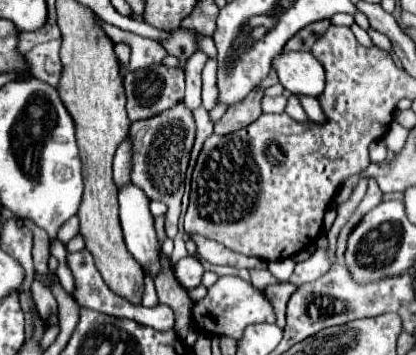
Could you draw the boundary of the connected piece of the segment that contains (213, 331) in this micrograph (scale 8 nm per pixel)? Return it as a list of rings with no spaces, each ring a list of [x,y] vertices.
[[[220,277],[206,293],[204,299],[196,301],[192,307],[192,323],[198,331],[206,333],[208,337],[230,337],[240,339],[244,327],[252,323],[276,323],[274,321],[274,307],[266,299],[262,291],[252,287],[252,283],[240,277]]]

